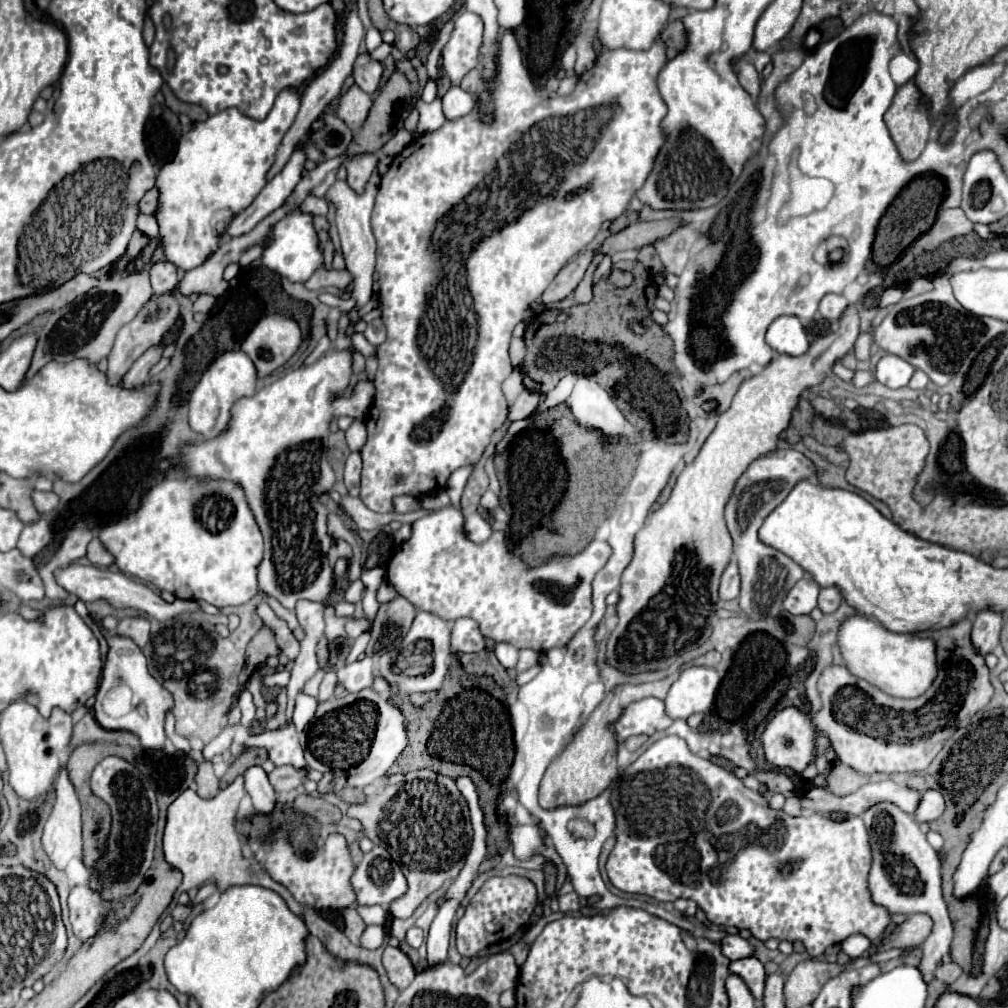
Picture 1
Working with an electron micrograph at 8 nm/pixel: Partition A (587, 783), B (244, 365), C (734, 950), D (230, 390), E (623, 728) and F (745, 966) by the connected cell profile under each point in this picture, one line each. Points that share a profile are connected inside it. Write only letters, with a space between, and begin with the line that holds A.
A
B D
C
E
F

